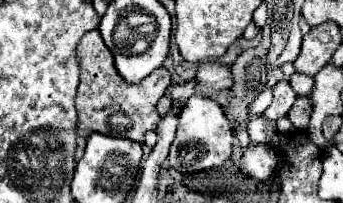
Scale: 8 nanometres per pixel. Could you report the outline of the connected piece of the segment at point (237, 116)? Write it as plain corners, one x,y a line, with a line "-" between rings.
265,23
261,29
261,43
253,49
243,51
237,57
237,61
231,65
233,81
235,81
233,83
235,99
225,107
225,111
233,127
247,119
249,103
265,89
267,83
265,63
267,63
269,47
271,47
271,27
269,23

